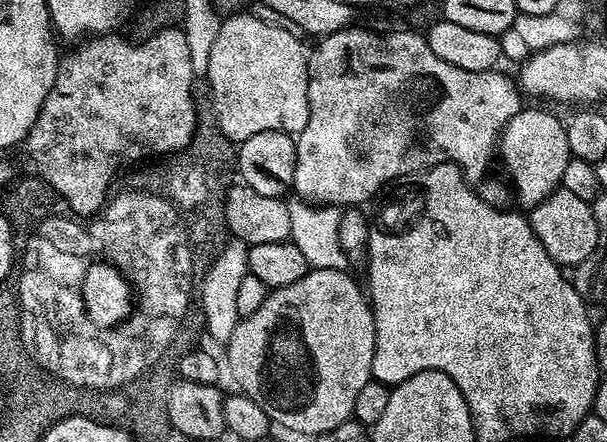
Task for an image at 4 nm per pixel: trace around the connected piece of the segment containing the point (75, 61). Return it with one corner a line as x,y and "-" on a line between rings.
167,26
154,33
153,36
147,36
141,42
135,42
133,39
125,40
122,34
99,34
83,39
77,45
78,48
71,56
63,55
61,57
56,82
52,82
52,90
48,90
48,98
44,98
44,106
40,106
40,114
30,131
30,147
34,148
35,160
38,160
39,168
42,168
41,179
47,181
49,187
55,187
60,194
64,194
72,205
71,212
78,217
94,218
103,211
98,204
101,200
102,190
105,188
106,180
110,178
110,173
114,172
118,165
126,164
135,157
144,156
149,152
163,152
167,149
178,148
178,145
186,143
187,136
190,136
190,129
193,127
193,112
190,110
189,84
190,73
196,66
192,62
192,54
188,54
188,38
185,31
178,26

